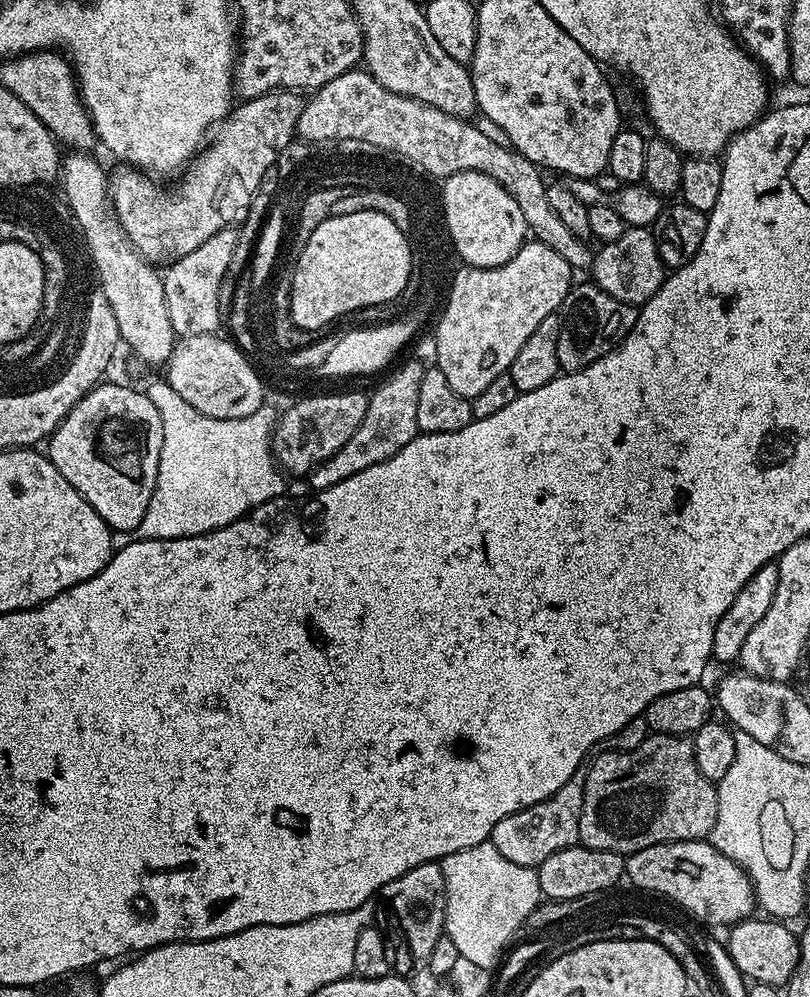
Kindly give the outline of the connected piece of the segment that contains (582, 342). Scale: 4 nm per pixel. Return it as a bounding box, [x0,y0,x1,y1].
[558,283,637,372]

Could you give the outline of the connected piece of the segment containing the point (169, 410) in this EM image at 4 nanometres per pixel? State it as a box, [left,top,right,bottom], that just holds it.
[112,378,286,549]

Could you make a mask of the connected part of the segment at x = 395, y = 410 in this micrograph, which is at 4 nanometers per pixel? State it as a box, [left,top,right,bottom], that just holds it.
[306,360,425,492]

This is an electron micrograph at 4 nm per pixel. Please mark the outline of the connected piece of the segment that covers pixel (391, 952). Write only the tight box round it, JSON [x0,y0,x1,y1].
[378,863,445,978]

